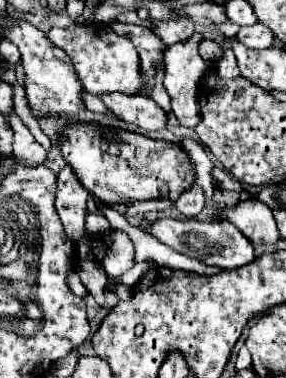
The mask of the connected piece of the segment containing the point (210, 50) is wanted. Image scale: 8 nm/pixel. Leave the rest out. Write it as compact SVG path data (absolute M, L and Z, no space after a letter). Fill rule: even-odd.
M203 40L201 48L199 48L199 54L205 60L205 64L209 66L209 64L217 64L219 62L223 50L219 48L219 44L215 40Z

